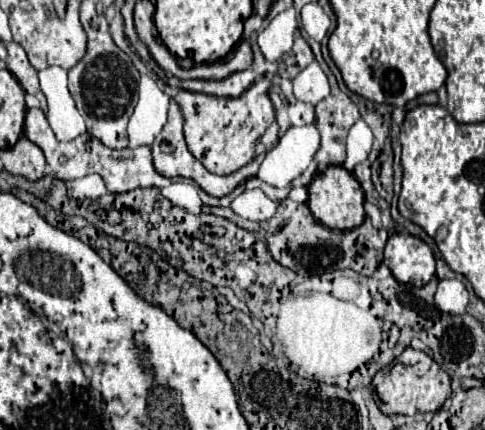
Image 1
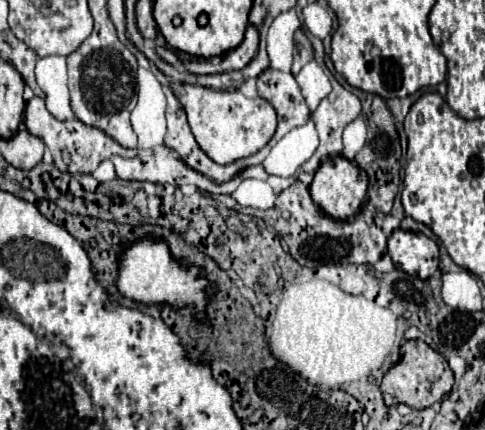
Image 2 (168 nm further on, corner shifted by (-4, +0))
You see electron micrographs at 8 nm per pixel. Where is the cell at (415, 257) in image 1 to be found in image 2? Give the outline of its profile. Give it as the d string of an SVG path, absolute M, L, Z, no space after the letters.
M394 230L388 238L388 254L396 268L422 280L438 270L438 244L420 232Z

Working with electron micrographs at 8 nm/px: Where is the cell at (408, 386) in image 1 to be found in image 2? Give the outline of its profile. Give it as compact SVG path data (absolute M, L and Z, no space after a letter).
M406 340L406 342L402 342L400 350L402 350L400 362L394 364L386 372L386 376L380 384L380 390L384 394L384 402L388 406L408 404L412 408L422 410L422 408L432 406L434 402L440 402L444 396L448 396L448 392L454 386L454 374L440 352L436 352L434 348L430 348L422 340Z

